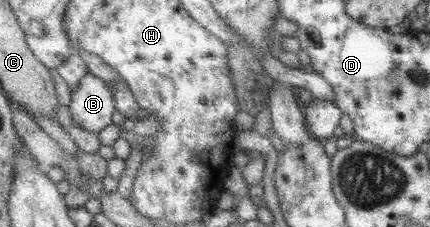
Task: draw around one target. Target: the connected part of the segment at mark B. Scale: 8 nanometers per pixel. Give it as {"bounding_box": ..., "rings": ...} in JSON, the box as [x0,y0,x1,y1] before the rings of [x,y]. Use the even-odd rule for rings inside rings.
{"bounding_box":[70,72,117,134],"rings":[[[91,72],[82,81],[82,86],[72,92],[70,110],[78,125],[100,134],[114,124],[117,97],[106,80]]]}

